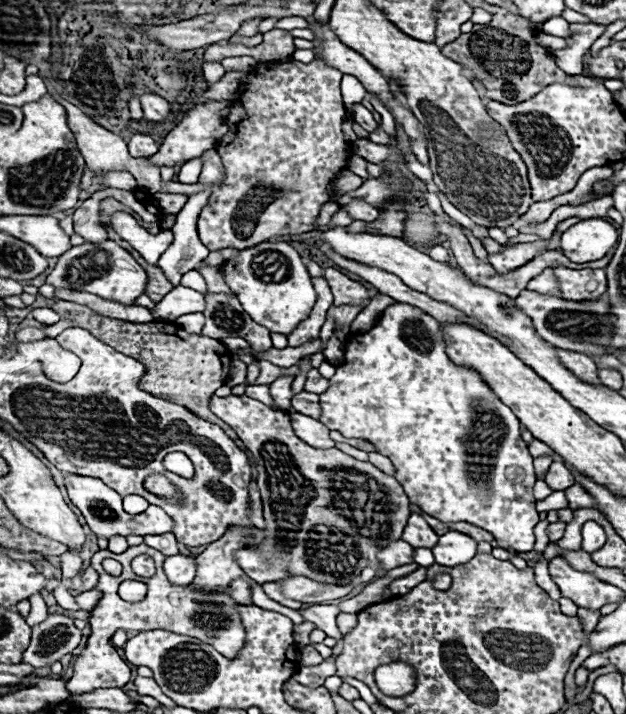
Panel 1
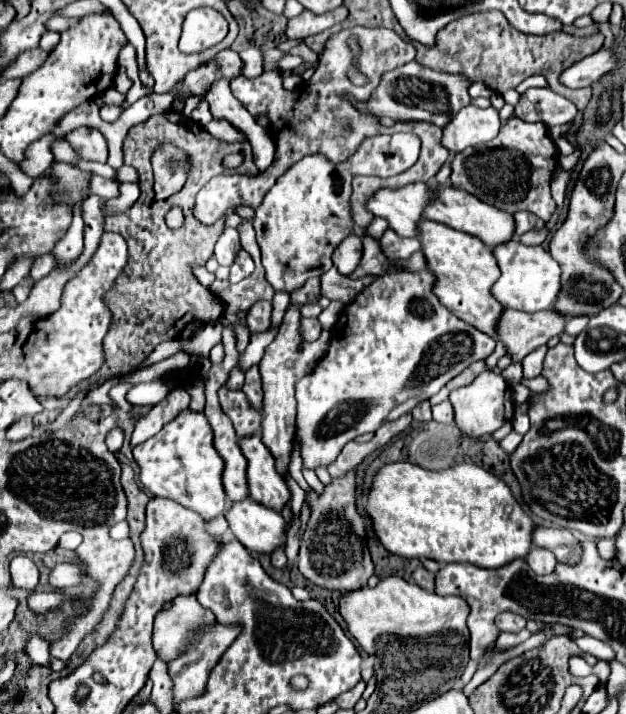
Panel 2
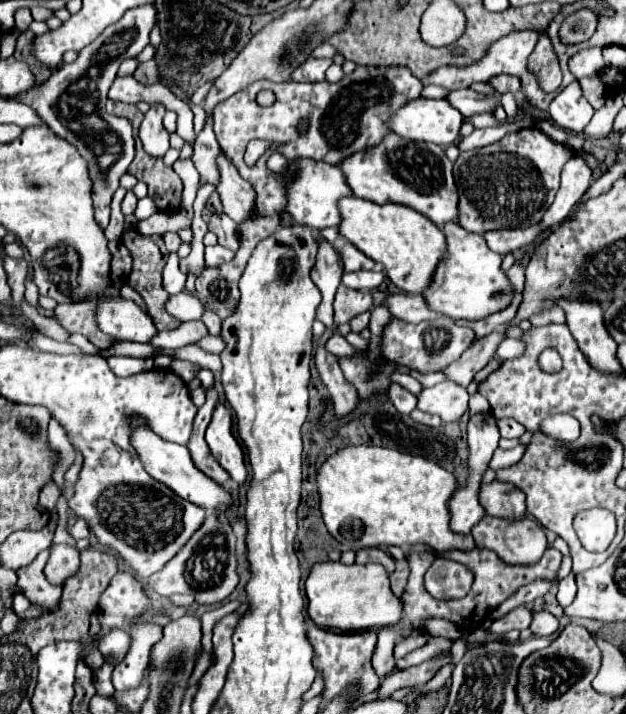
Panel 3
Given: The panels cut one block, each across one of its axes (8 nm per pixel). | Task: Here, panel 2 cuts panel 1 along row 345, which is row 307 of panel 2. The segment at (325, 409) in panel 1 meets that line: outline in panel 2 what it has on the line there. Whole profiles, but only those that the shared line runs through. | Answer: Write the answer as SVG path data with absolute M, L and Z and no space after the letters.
M388 272L372 280L354 302L350 302L332 328L328 354L318 362L316 370L296 384L296 438L302 454L302 468L328 468L342 448L360 434L376 432L384 422L396 420L410 412L422 400L434 396L448 380L458 376L466 366L492 354L496 342L448 312L432 294L434 276L422 272Z

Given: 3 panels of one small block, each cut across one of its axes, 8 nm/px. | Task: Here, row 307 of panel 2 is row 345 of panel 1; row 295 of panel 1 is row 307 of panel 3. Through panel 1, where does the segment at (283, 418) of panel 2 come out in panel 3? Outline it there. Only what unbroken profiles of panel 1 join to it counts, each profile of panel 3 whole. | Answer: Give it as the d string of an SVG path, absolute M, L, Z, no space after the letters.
M322 240L318 244L316 264L312 268L312 282L322 292L322 302L316 310L316 318L322 320L326 326L332 326L332 298L340 286L342 274L344 274L344 268L342 268L338 250L330 242Z

